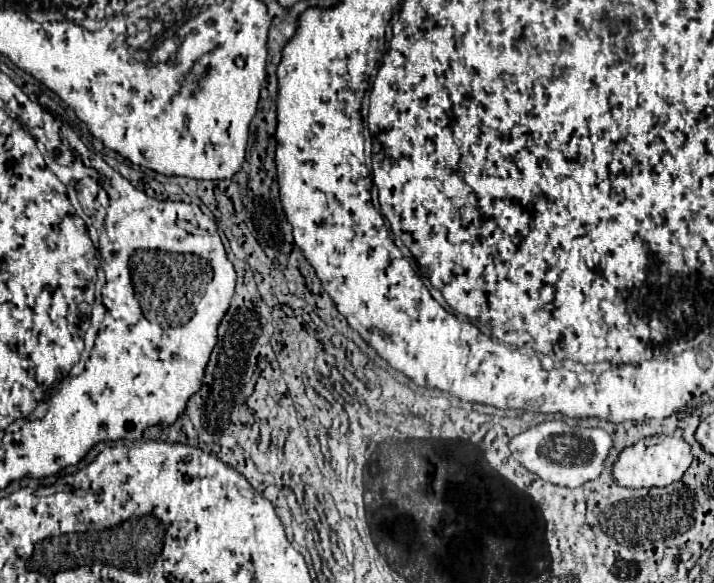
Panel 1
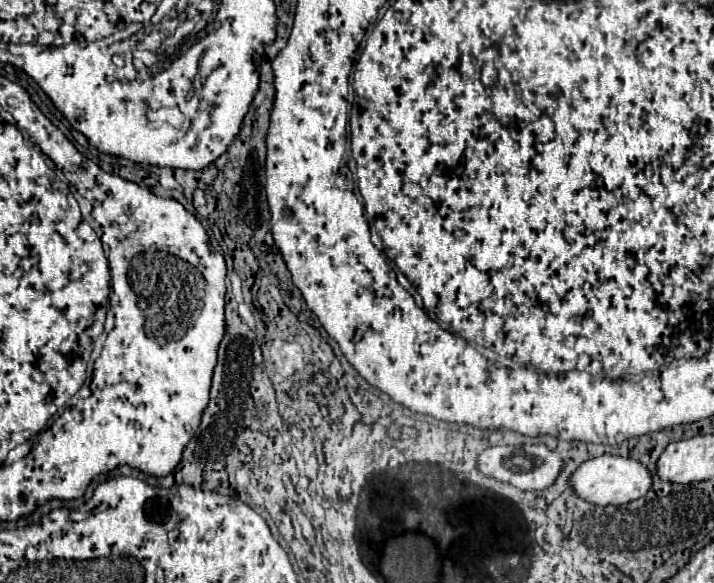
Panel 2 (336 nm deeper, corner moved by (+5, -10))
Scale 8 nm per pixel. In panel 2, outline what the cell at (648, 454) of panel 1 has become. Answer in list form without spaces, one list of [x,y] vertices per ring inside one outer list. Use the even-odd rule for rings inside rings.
[[[604,454],[604,456],[598,456],[598,458],[586,460],[574,472],[572,486],[574,486],[574,492],[580,498],[584,498],[586,502],[592,502],[592,504],[598,504],[598,506],[608,506],[608,504],[622,506],[626,502],[642,498],[652,488],[652,474],[640,460]]]

